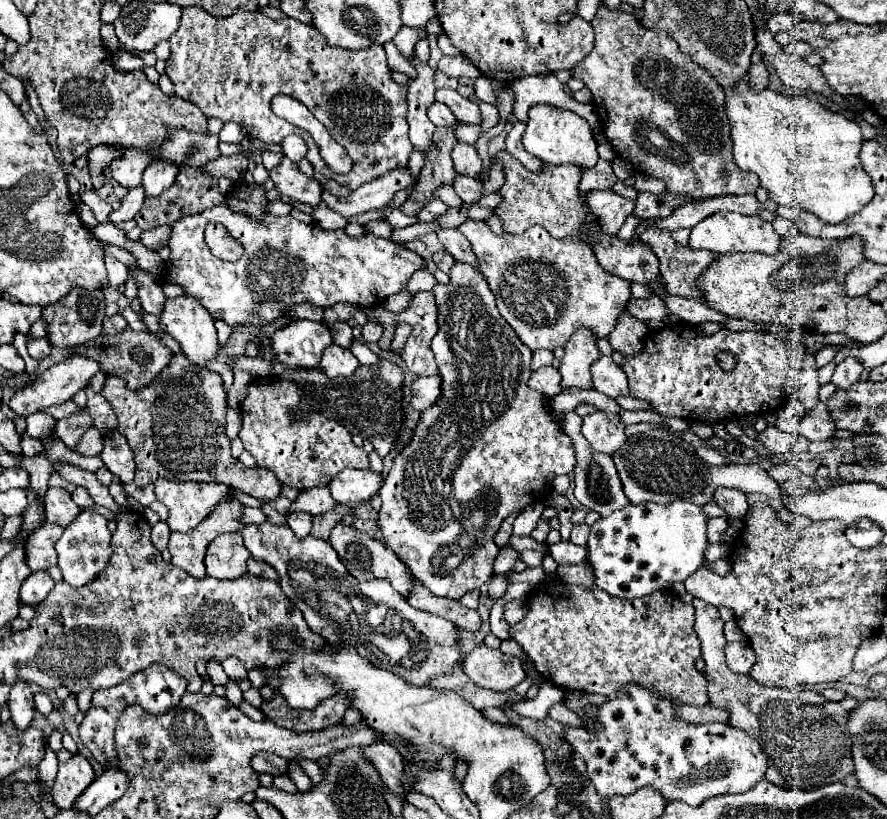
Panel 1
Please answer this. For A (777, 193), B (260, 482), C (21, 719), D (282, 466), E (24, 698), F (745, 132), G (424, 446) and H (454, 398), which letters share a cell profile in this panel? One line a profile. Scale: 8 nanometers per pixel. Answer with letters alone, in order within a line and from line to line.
A F
B
C E
D
G H

